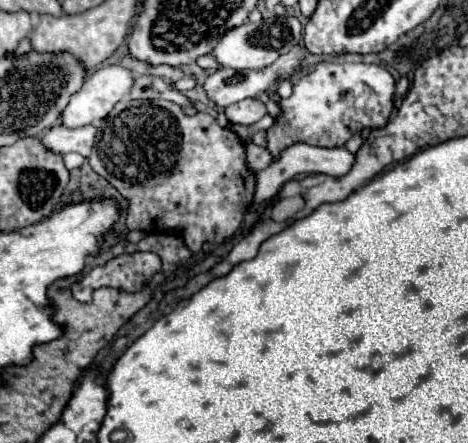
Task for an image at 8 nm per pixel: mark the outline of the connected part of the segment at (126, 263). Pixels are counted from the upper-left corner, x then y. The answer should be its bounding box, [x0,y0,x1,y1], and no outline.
[72,252,162,302]

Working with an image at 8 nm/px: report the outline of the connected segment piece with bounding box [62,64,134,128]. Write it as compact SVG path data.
M112 64L112 66L104 66L104 68L96 70L92 76L86 78L84 86L70 98L68 106L64 108L64 112L62 112L64 126L80 128L80 126L86 126L86 124L92 124L96 120L106 118L108 112L114 108L114 104L130 94L132 86L134 86L134 78L132 78L132 72L128 68Z

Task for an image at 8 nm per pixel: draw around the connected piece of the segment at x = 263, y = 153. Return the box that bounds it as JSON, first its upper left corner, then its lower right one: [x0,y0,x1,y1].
[246,144,274,172]

